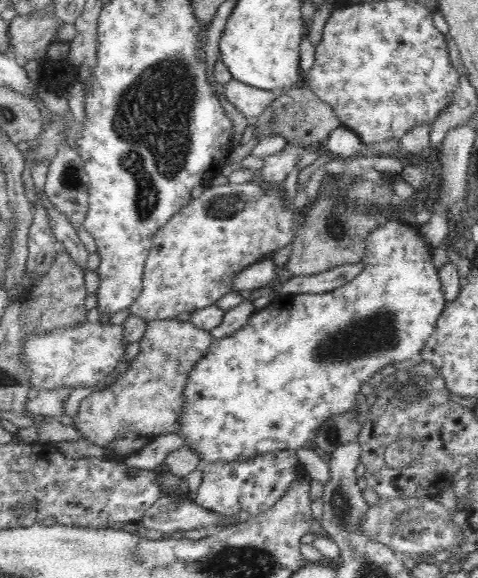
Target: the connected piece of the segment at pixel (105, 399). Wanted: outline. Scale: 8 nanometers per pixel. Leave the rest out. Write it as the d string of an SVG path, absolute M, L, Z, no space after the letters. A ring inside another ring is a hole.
M176 318L149 321L143 338L138 343L138 355L129 364L129 369L121 375L115 375L110 386L93 392L81 402L74 418L75 428L83 434L83 437L87 437L87 441L109 448L122 458L141 450L145 444L153 442L160 435L175 433L180 426L178 419L184 404L182 397L187 385L186 381L194 365L205 355L205 350L209 348L213 339L214 336L209 331L195 327L191 321L179 321Z

